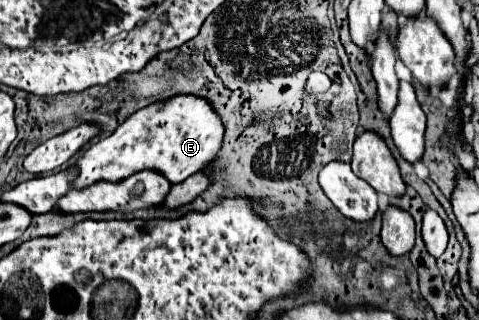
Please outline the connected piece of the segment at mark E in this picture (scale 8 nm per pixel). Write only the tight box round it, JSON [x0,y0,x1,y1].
[71,95,223,189]

